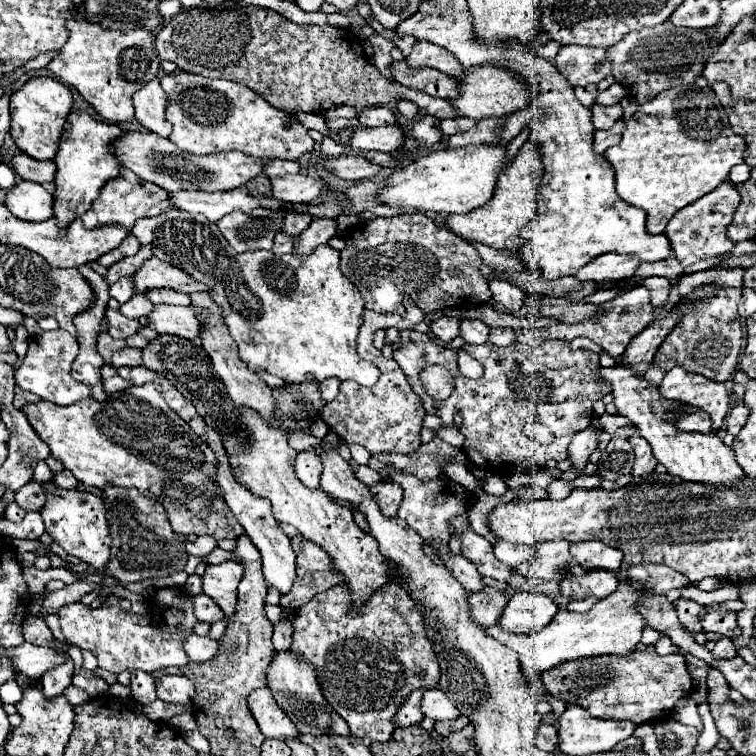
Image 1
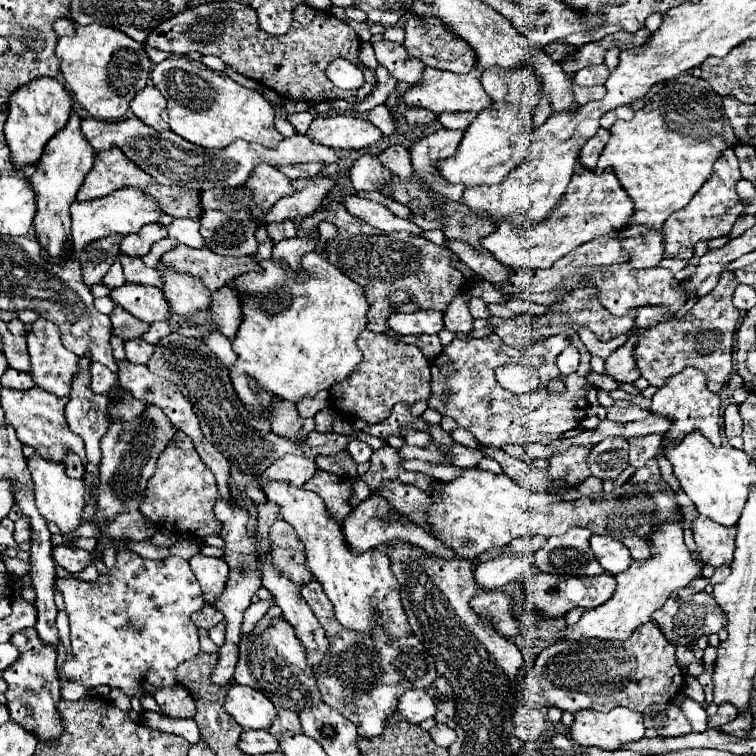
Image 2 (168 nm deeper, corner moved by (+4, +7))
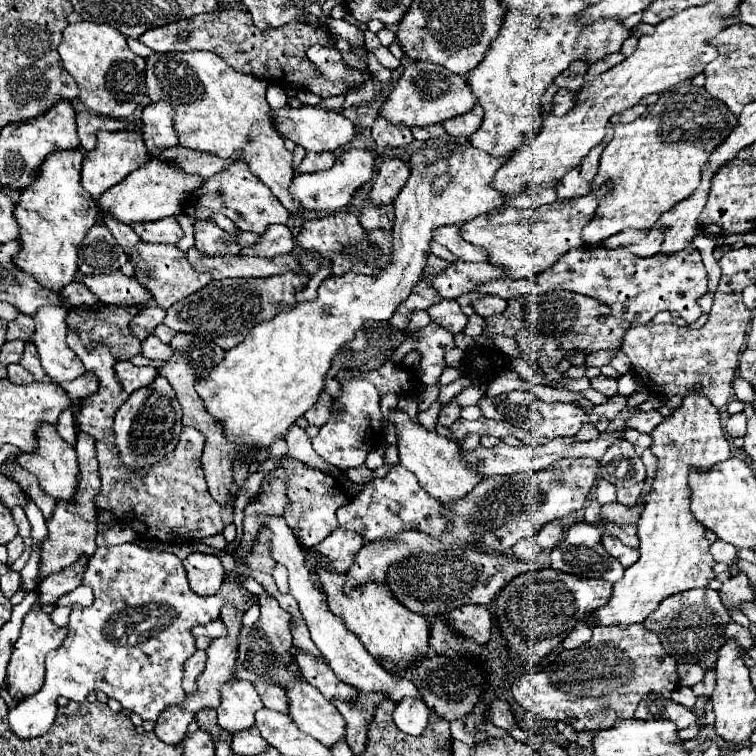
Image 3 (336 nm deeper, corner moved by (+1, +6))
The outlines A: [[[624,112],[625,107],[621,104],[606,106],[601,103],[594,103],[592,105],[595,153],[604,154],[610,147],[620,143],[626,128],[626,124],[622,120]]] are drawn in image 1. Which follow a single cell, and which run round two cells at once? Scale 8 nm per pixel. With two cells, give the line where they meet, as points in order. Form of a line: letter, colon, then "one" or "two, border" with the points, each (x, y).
A: two, border (621, 118), (618, 118), (607, 128), (595, 130)

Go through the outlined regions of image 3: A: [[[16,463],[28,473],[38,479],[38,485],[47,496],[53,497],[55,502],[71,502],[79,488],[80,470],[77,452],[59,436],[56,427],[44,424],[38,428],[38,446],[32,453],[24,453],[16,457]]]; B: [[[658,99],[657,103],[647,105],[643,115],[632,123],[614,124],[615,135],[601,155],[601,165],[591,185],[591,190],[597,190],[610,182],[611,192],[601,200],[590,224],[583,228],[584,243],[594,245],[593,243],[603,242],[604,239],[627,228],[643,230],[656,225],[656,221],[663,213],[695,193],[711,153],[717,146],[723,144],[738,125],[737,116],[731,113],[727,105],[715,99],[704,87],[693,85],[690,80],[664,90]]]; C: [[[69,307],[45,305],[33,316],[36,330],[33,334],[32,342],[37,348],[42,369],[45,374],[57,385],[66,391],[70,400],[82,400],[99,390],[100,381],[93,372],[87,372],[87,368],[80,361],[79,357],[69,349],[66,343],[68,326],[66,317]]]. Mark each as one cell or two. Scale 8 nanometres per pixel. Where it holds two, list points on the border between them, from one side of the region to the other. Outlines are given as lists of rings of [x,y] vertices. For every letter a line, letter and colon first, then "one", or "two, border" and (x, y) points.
A: one
B: one
C: two, border (88, 372), (74, 379), (60, 385)

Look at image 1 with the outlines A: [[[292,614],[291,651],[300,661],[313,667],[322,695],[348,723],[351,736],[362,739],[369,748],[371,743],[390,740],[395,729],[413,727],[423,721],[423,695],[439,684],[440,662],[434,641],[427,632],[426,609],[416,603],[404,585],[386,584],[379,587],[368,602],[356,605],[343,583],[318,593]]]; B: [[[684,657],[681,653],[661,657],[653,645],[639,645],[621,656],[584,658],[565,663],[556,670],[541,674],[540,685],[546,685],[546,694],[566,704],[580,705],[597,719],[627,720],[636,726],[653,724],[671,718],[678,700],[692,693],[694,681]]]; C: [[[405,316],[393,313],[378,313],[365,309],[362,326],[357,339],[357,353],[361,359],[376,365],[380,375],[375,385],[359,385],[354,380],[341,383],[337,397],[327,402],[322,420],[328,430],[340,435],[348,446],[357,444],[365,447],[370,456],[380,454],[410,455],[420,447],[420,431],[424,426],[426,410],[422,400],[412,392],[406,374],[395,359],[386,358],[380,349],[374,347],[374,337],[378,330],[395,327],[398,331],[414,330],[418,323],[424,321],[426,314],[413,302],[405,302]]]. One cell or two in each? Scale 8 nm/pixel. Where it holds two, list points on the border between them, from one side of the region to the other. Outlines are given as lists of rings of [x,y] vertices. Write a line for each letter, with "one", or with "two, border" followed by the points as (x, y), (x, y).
A: two, border (429, 689), (427, 687), (417, 688), (395, 711), (390, 722), (395, 728)
B: one
C: one

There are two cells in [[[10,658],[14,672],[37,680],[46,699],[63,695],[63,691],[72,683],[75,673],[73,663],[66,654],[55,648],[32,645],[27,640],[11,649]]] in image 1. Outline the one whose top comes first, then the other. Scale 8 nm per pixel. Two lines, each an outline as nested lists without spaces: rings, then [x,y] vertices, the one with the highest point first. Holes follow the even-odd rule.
[[[28,640],[19,647],[11,649],[10,658],[14,672],[20,672],[37,681],[46,671],[64,666],[64,663],[69,661],[68,656],[62,651],[32,645]]]
[[[71,661],[64,663],[64,666],[46,671],[38,681],[41,684],[42,694],[45,695],[46,699],[54,699],[63,695],[63,691],[72,683],[74,673]]]

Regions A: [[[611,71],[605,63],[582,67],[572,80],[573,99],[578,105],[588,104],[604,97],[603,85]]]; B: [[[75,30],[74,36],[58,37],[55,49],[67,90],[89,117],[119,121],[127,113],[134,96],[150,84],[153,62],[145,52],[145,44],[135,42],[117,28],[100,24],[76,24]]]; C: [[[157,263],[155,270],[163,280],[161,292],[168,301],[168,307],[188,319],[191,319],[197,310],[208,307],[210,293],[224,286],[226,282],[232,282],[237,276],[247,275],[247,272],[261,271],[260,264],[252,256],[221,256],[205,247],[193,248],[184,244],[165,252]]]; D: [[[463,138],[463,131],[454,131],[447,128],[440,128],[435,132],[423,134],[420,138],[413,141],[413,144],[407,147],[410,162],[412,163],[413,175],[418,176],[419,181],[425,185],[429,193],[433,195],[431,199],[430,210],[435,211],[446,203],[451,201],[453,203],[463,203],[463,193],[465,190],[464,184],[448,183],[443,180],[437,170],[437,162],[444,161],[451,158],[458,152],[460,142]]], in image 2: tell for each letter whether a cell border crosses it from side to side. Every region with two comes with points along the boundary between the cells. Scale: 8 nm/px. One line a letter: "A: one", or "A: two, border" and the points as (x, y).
A: two, border (573, 83), (587, 86), (602, 85)
B: one
C: two, border (161, 260), (164, 264), (175, 270), (187, 272), (197, 277), (210, 292)
D: one

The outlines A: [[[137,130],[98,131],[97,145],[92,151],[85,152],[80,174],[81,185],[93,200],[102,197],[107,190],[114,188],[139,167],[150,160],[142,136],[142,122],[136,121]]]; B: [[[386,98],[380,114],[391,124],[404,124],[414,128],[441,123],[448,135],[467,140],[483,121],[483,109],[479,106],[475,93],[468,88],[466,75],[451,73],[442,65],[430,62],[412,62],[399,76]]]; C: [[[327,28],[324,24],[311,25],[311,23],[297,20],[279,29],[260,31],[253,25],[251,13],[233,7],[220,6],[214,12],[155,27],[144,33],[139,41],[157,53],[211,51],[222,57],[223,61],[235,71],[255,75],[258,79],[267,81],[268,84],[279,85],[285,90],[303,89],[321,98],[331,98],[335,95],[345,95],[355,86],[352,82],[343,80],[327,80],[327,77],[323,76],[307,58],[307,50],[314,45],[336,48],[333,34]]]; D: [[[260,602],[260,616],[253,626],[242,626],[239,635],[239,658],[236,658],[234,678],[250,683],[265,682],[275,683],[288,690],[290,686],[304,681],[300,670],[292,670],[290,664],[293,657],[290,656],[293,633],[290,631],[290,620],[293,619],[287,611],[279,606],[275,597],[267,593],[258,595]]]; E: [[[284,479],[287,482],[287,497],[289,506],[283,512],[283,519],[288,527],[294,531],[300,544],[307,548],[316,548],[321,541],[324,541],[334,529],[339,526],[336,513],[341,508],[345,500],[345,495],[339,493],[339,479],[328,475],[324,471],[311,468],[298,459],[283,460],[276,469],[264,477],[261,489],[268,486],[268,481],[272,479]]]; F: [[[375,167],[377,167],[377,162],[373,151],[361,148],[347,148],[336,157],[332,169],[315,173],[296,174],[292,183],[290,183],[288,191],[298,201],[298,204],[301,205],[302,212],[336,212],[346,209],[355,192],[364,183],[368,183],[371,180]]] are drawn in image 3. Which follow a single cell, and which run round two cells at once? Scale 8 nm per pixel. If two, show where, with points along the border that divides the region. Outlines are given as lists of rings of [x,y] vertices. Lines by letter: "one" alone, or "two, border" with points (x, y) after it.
A: one
B: two, border (477, 104), (467, 112), (447, 118), (442, 124)
C: one
D: one
E: one
F: one

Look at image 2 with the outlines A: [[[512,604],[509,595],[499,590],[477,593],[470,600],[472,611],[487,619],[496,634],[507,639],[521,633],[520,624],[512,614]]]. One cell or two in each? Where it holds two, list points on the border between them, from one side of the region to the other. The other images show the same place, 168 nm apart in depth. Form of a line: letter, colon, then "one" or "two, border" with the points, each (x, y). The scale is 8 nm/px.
A: one

